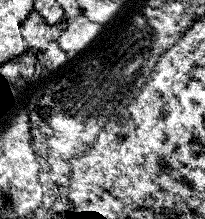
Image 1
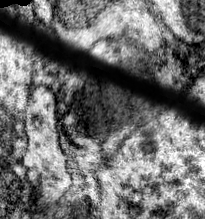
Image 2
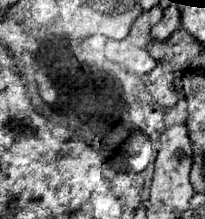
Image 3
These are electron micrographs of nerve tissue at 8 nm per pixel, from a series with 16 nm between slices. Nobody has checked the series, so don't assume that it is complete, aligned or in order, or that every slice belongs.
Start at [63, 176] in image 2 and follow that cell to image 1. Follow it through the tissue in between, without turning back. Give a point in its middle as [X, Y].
[15, 165]

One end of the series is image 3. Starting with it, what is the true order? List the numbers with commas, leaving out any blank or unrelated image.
3, 2, 1

